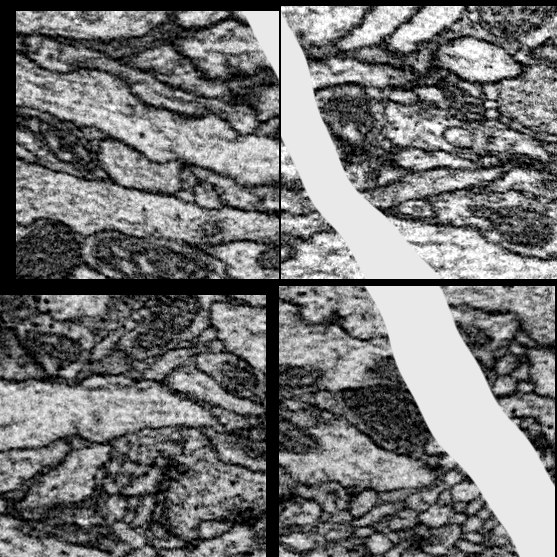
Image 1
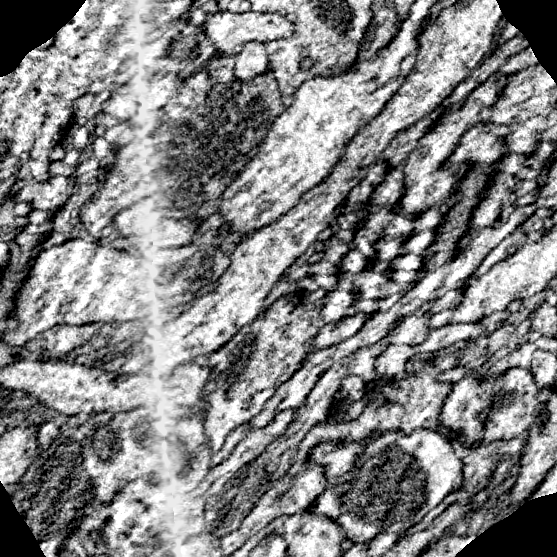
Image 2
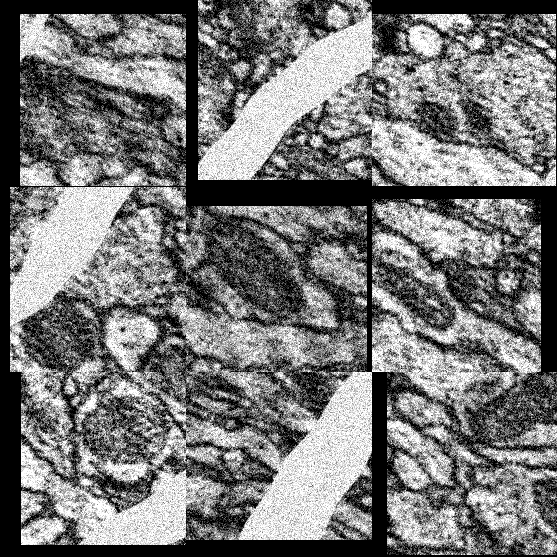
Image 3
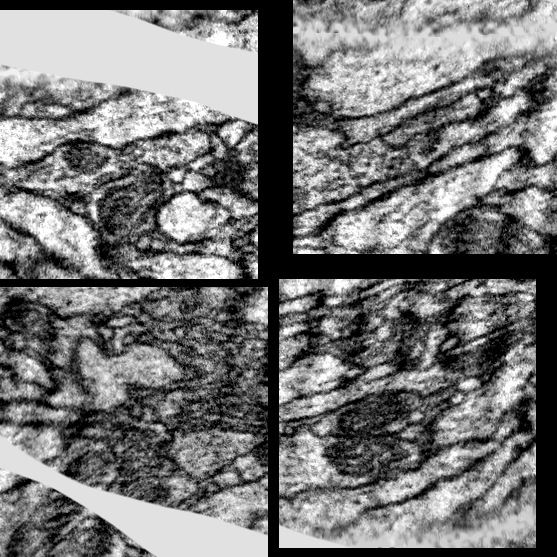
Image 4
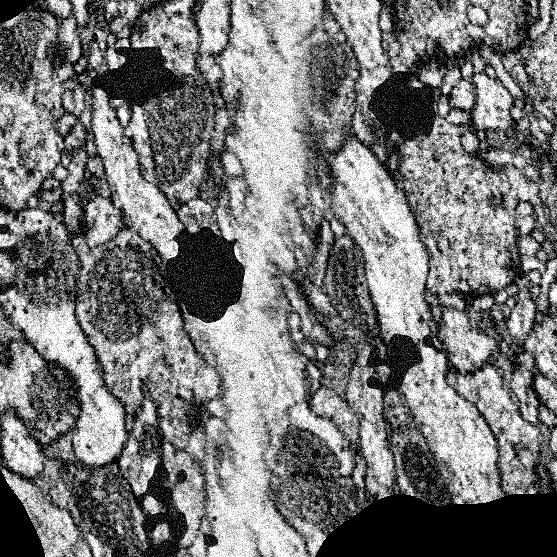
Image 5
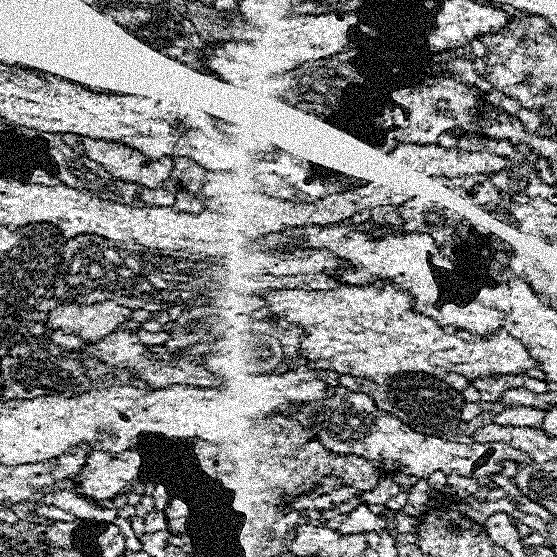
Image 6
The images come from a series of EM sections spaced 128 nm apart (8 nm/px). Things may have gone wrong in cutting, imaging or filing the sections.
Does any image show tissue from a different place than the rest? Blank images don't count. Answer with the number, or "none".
none

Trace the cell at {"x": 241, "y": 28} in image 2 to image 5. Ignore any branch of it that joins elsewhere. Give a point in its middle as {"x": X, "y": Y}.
{"x": 491, "y": 111}

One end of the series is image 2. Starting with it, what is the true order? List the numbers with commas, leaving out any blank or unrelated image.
2, 3, 5, 6, 1, 4

